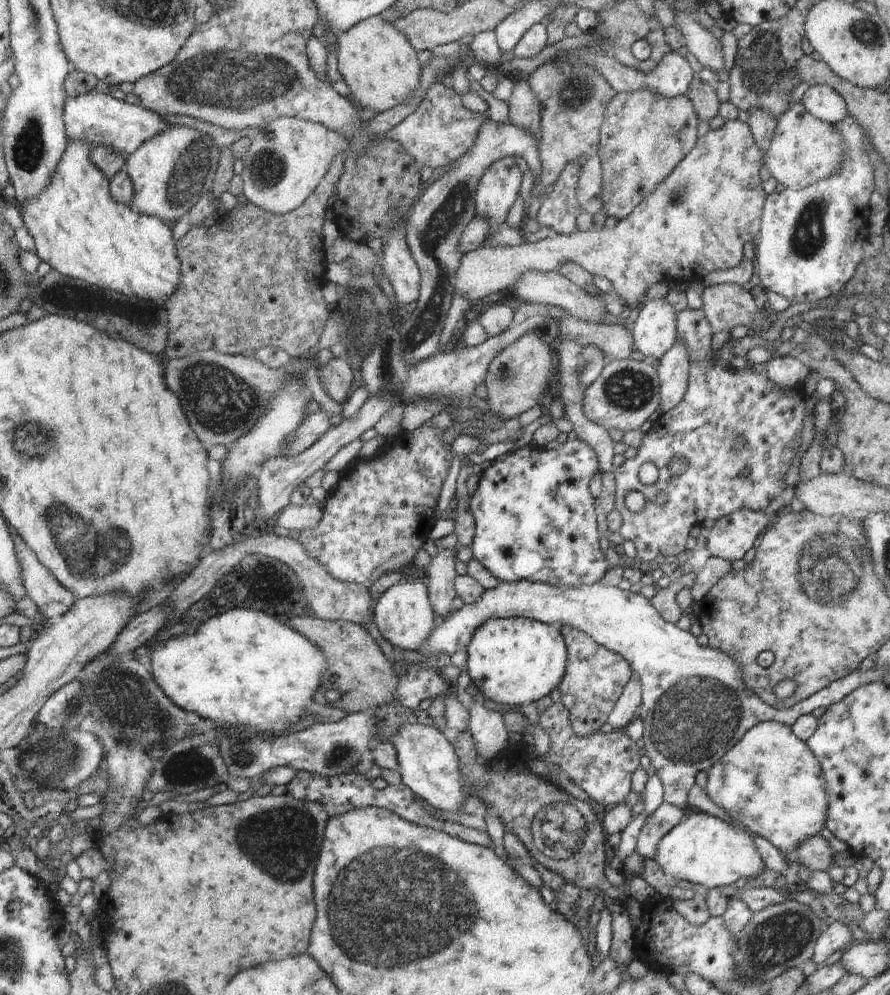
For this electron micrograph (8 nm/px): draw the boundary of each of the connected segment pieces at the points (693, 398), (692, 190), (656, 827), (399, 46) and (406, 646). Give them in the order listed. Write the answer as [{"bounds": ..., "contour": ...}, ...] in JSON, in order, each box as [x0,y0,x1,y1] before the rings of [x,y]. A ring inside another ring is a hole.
[{"bounds":[613,302,808,566],"contour":[[[762,302],[759,316],[763,319],[762,326],[748,326],[746,336],[736,339],[732,344],[722,345],[714,352],[710,338],[714,333],[713,328],[708,324],[702,309],[687,308],[676,315],[677,340],[683,341],[689,358],[686,394],[680,404],[662,414],[649,432],[644,434],[636,455],[626,459],[613,472],[616,483],[615,509],[623,520],[619,533],[622,538],[634,544],[637,556],[642,558],[645,566],[654,561],[654,558],[676,557],[680,552],[684,552],[688,537],[700,528],[704,520],[713,518],[717,521],[738,509],[764,511],[770,506],[770,502],[788,487],[784,483],[784,474],[788,472],[789,463],[801,444],[800,433],[804,428],[802,422],[808,412],[805,399],[807,390],[804,390],[805,385],[789,388],[776,384],[766,376],[764,363],[753,364],[747,361],[745,352],[756,346],[771,346],[771,342],[762,339],[760,334],[772,326],[776,315]],[[739,437],[747,443],[745,447],[735,445],[735,440]],[[674,455],[685,458],[687,462],[684,474],[679,477],[675,477],[668,470],[668,461]],[[644,462],[652,462],[659,470],[658,479],[651,485],[643,485],[638,479],[638,468]],[[742,470],[750,470],[750,474],[742,475]],[[632,490],[637,490],[646,499],[645,509],[640,512],[630,512],[624,506],[624,498]],[[660,492],[666,492],[667,501],[663,506],[656,506],[652,498]]]},{"bounds":[453,119,767,308],"contour":[[[736,119],[735,121],[726,121],[724,126],[719,129],[714,129],[708,131],[707,134],[698,137],[694,148],[688,152],[686,156],[672,169],[672,172],[661,180],[656,188],[644,200],[640,201],[640,204],[634,208],[634,210],[623,218],[619,220],[613,228],[608,228],[603,226],[601,229],[595,229],[593,231],[578,231],[573,235],[558,235],[554,233],[545,233],[539,235],[538,238],[533,237],[530,242],[524,242],[513,247],[485,247],[481,245],[476,250],[467,252],[463,254],[459,269],[455,274],[455,283],[453,289],[454,295],[462,295],[466,297],[469,302],[474,302],[474,300],[480,300],[484,297],[489,297],[495,292],[504,291],[508,286],[515,283],[516,279],[519,279],[526,271],[556,271],[559,264],[566,261],[572,261],[573,263],[579,264],[587,270],[593,276],[604,276],[608,278],[613,284],[613,290],[617,292],[621,301],[626,303],[632,308],[638,305],[639,301],[643,298],[646,299],[646,292],[651,284],[656,282],[669,282],[673,285],[685,287],[691,282],[700,282],[709,272],[714,272],[714,270],[728,270],[728,268],[736,268],[740,262],[744,259],[743,248],[746,242],[756,241],[759,236],[761,229],[761,218],[763,215],[763,208],[765,205],[765,200],[767,194],[762,187],[762,181],[760,181],[759,170],[761,166],[764,165],[764,153],[758,148],[758,145],[753,139],[750,127]]]},{"bounds":[635,801,686,862],"contour":[[[663,801],[650,816],[647,816],[646,822],[638,834],[635,851],[646,860],[650,859],[654,862],[662,837],[685,818],[686,816],[680,807]]]},{"bounds":[337,16,423,113],"contour":[[[379,16],[360,21],[337,38],[338,41],[338,71],[350,89],[349,99],[359,109],[370,108],[376,113],[393,109],[414,95],[420,86],[423,66],[418,61],[418,51],[408,42],[406,36],[398,32],[390,22]]]},{"bounds":[373,580,437,651],"contour":[[[410,580],[405,584],[397,584],[386,590],[376,600],[373,610],[373,621],[382,636],[402,650],[418,651],[428,640],[429,634],[437,623],[436,614],[431,607],[425,580]]]}]

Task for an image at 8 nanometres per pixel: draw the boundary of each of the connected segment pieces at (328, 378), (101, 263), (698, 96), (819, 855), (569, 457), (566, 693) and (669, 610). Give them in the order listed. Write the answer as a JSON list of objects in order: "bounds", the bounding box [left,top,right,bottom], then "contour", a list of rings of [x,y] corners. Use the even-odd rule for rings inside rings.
[{"bounds":[319,357,354,403],"contour":[[[344,357],[330,359],[319,366],[319,380],[328,396],[336,402],[346,403],[348,394],[352,390],[354,372]]]},{"bounds":[18,141,181,304],"contour":[[[83,141],[68,142],[44,192],[33,201],[18,204],[19,214],[34,238],[34,252],[67,277],[165,304],[176,292],[181,277],[172,226],[116,202],[108,178],[89,159],[91,147]]]},{"bounds":[685,76,720,122],"contour":[[[698,76],[693,77],[685,95],[690,99],[700,121],[710,122],[719,114],[720,101],[714,84],[705,83]]]},{"bounds":[794,835,837,872],"contour":[[[816,835],[805,840],[798,847],[794,852],[794,857],[809,871],[827,872],[833,866],[837,866],[834,860],[835,854],[836,852],[830,847],[828,841],[825,841],[820,835]]]},{"bounds":[469,439,608,589],"contour":[[[580,439],[574,441],[567,440],[555,448],[555,450],[547,450],[531,442],[524,447],[508,451],[493,461],[484,462],[481,468],[482,471],[478,474],[478,486],[469,499],[470,512],[475,523],[475,535],[471,547],[473,558],[480,562],[486,570],[489,570],[490,574],[493,574],[498,580],[508,581],[509,583],[527,580],[531,583],[556,585],[563,589],[593,585],[602,580],[602,577],[607,572],[608,565],[605,555],[602,549],[600,549],[599,530],[597,527],[597,518],[594,513],[594,499],[588,488],[590,480],[594,477],[594,473],[599,471],[596,453],[590,448],[590,445],[584,444],[584,441]]]},{"bounds":[557,625,633,737],"contour":[[[560,625],[558,630],[568,649],[566,672],[557,686],[560,700],[570,713],[569,721],[575,733],[579,737],[590,736],[608,722],[609,714],[623,693],[633,670],[622,656],[593,641],[580,629]]]},{"bounds":[650,574,697,622],"contour":[[[684,574],[674,579],[669,585],[663,589],[658,588],[657,594],[651,599],[650,604],[656,609],[656,612],[668,622],[678,622],[682,616],[682,609],[676,603],[676,594],[684,587],[692,587],[697,574]]]}]

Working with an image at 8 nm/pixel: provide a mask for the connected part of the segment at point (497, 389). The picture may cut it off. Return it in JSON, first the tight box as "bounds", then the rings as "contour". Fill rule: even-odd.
{"bounds":[483,332,556,421],"contour":[[[532,332],[521,336],[492,359],[483,380],[487,388],[489,411],[506,421],[519,417],[522,412],[530,410],[542,400],[542,396],[548,392],[548,378],[556,372],[550,347]]]}

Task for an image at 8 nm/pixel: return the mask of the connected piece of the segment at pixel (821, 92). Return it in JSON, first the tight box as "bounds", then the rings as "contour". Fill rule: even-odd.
{"bounds":[801,85,849,125],"contour":[[[814,85],[801,98],[804,108],[816,118],[835,125],[841,123],[849,112],[842,96],[828,85]]]}

